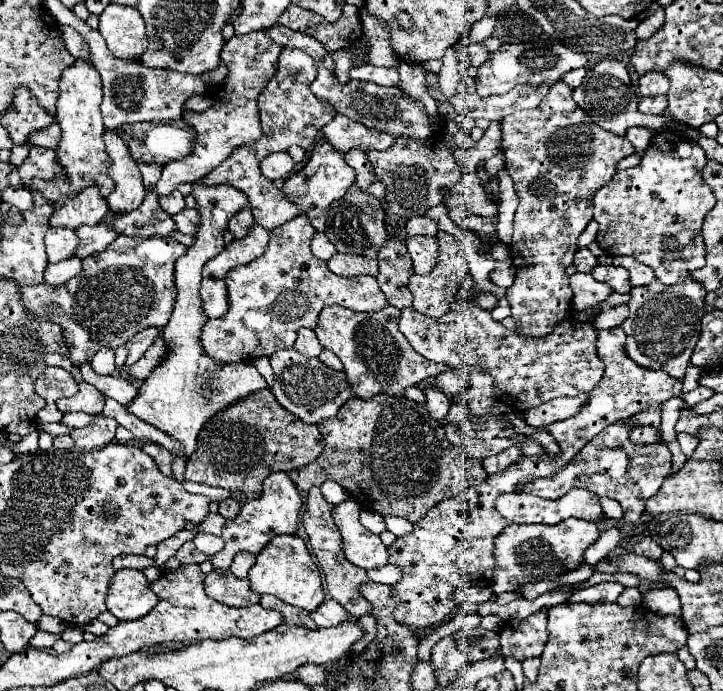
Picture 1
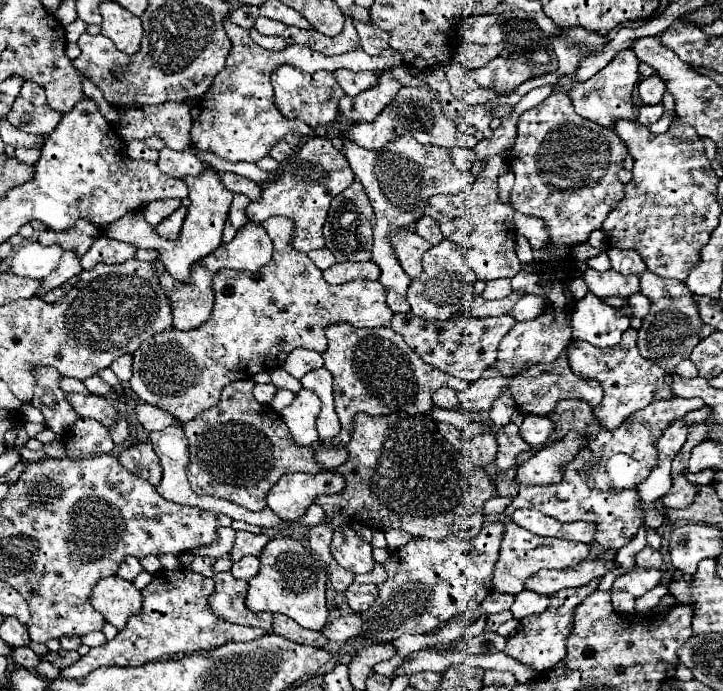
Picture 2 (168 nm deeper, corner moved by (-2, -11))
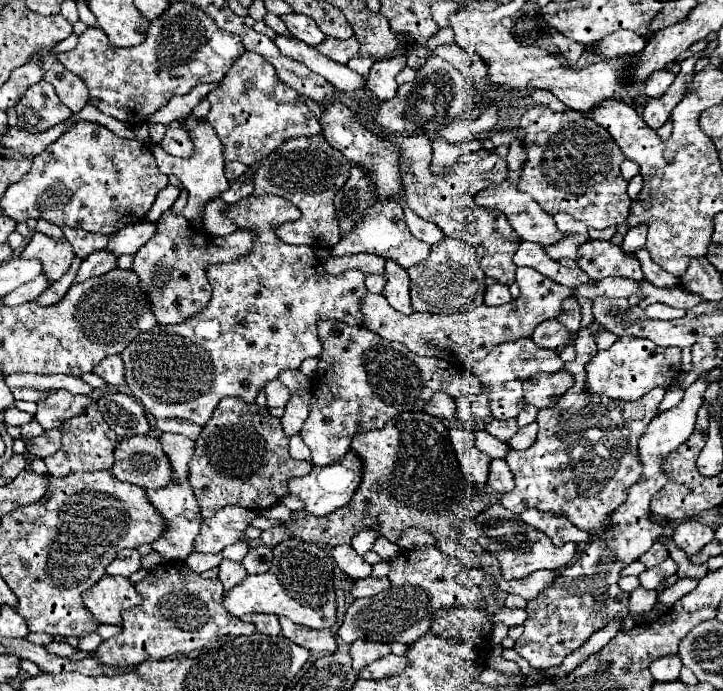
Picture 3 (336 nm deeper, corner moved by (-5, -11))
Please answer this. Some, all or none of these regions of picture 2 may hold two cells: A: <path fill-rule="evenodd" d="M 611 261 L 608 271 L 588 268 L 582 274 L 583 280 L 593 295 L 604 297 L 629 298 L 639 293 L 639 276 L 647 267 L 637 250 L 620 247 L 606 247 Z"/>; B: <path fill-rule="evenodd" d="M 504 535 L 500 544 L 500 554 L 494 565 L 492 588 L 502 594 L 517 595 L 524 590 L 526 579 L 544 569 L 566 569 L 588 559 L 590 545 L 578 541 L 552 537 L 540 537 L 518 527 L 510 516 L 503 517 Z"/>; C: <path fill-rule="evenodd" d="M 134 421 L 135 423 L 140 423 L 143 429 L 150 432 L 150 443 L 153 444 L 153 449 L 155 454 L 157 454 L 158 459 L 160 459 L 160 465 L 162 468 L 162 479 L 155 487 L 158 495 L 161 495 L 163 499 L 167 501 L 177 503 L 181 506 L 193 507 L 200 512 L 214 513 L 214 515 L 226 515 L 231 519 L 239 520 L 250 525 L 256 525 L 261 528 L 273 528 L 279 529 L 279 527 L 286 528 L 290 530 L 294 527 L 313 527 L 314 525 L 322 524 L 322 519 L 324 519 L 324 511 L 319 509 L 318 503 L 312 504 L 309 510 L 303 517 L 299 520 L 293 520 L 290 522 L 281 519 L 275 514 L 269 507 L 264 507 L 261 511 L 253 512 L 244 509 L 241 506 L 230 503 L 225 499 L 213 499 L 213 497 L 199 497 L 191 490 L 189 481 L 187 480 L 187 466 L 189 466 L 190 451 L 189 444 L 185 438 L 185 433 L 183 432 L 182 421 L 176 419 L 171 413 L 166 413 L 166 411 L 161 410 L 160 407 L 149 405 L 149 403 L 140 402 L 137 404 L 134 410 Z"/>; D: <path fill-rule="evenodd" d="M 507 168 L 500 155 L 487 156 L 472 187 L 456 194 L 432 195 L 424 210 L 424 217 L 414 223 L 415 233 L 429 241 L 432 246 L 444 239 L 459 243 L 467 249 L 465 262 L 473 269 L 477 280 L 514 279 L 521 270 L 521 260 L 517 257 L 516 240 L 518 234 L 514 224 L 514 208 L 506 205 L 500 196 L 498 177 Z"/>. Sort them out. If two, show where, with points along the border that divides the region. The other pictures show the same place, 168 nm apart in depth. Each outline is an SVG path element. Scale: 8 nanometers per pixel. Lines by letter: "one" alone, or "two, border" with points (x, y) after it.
A: two, border (612, 269), (622, 274), (636, 274), (638, 276)
B: one
C: two, border (181, 426), (172, 425), (150, 432)
D: two, border (424, 216), (428, 215), (433, 220), (444, 238)

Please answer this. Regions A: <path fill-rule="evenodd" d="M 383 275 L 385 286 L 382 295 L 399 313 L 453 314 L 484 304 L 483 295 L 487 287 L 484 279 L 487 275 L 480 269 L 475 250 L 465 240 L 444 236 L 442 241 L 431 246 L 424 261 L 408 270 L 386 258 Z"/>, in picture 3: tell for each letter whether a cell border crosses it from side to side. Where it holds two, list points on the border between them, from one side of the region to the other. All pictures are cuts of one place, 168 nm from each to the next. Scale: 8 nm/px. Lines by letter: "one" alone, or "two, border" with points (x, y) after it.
A: two, border (407, 270), (410, 281), (408, 294), (413, 311)

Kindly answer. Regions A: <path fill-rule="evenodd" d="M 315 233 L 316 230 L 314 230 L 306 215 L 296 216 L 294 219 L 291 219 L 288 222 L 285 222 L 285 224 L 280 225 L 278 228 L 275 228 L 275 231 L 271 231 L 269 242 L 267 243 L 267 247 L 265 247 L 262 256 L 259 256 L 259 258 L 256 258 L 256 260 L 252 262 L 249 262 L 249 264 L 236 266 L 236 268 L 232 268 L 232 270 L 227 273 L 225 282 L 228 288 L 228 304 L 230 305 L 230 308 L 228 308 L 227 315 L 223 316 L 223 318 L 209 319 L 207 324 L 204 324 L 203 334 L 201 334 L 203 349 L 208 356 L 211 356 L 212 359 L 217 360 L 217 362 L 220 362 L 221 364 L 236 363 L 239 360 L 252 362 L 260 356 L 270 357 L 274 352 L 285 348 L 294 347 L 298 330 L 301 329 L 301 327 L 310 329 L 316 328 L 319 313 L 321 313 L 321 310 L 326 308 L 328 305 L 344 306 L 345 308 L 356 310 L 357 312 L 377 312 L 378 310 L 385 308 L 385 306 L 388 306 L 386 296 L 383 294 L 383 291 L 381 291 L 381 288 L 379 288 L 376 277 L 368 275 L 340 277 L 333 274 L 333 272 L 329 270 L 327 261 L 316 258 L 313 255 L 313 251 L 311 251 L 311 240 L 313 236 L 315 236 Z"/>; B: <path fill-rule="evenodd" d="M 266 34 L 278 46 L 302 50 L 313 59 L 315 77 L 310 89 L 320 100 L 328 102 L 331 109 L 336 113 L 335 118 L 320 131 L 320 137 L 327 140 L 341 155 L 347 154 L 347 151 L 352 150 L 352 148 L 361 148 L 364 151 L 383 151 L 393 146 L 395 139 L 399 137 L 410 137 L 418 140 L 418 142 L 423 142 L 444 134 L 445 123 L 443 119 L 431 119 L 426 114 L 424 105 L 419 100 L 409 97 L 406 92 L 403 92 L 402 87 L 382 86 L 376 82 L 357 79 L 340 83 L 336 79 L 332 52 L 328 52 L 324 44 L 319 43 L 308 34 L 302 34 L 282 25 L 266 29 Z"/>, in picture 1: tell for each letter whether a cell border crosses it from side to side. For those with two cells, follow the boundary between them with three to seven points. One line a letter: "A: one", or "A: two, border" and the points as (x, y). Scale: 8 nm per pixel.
A: one
B: two, border (336, 115), (344, 115), (358, 123), (362, 123), (366, 127), (386, 132), (394, 139)

